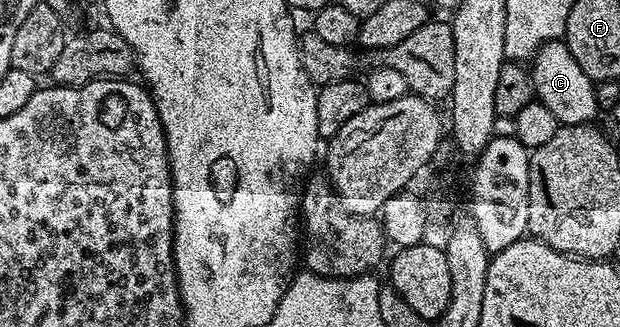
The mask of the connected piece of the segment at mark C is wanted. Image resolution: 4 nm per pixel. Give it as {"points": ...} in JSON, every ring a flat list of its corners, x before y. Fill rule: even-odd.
{"points":[[562,39,541,45,530,61,529,71,531,73,531,85,535,87,534,99,539,100,545,106,549,106,549,110,553,110,553,118,557,118,560,125,590,124,596,119,595,115,600,115,601,109,595,93,596,81,591,80,589,74,585,74,585,70,581,70,581,66,577,66,577,58,573,58,573,54,569,54,567,45]]}

